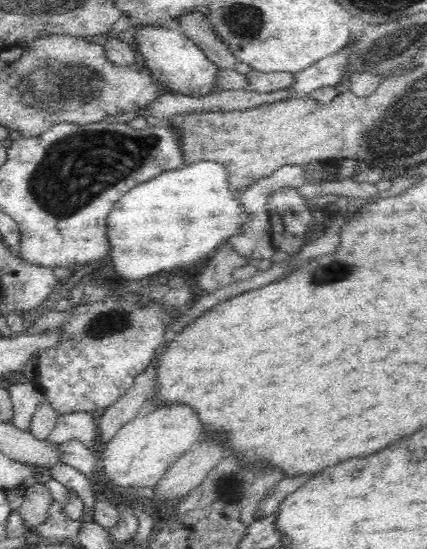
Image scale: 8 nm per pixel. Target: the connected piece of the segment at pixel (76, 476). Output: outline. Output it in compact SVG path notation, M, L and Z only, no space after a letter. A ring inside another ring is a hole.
M67 463L55 464L51 468L53 479L60 482L68 490L73 489L77 496L83 501L82 522L93 522L93 510L96 504L93 485L79 470L67 465Z

